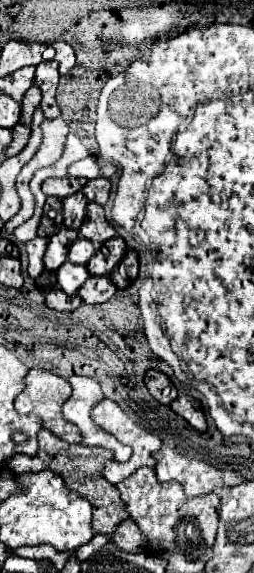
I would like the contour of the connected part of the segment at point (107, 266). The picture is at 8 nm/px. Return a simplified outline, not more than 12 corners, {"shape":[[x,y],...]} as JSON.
{"shape":[[97,252],[87,263],[91,276],[108,275],[117,263]]}

